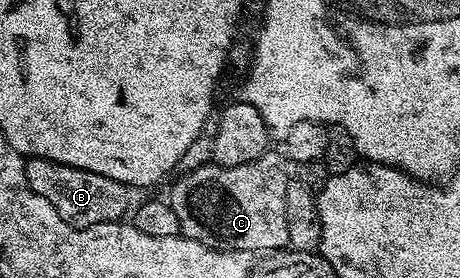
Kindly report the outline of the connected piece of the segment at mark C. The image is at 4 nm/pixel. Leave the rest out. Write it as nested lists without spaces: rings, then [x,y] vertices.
[[[270,149],[261,154],[255,161],[247,161],[247,165],[235,165],[234,167],[220,167],[219,164],[210,162],[203,165],[194,172],[188,172],[186,175],[177,179],[178,183],[170,189],[167,194],[169,207],[179,217],[181,234],[186,239],[194,239],[211,249],[227,250],[251,250],[256,253],[268,253],[270,251],[280,251],[289,247],[289,238],[287,237],[287,185],[291,182],[291,167],[284,154],[280,150]]]

